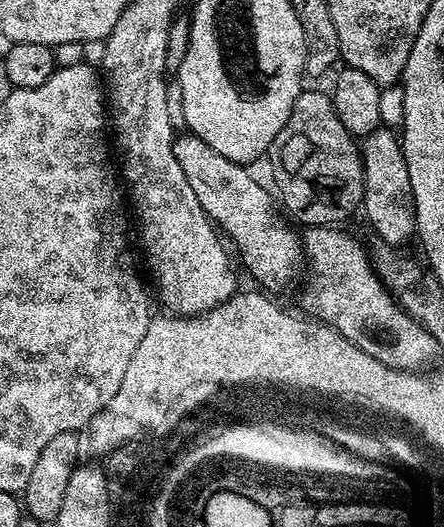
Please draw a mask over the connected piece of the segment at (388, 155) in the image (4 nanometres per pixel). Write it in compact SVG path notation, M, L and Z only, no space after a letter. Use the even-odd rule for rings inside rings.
M381 128L369 134L362 142L362 157L364 160L364 200L362 214L368 217L375 237L393 248L407 247L407 242L413 241L416 234L416 209L414 208L414 192L410 188L410 172L406 168L406 156L399 137L396 138L391 129Z

